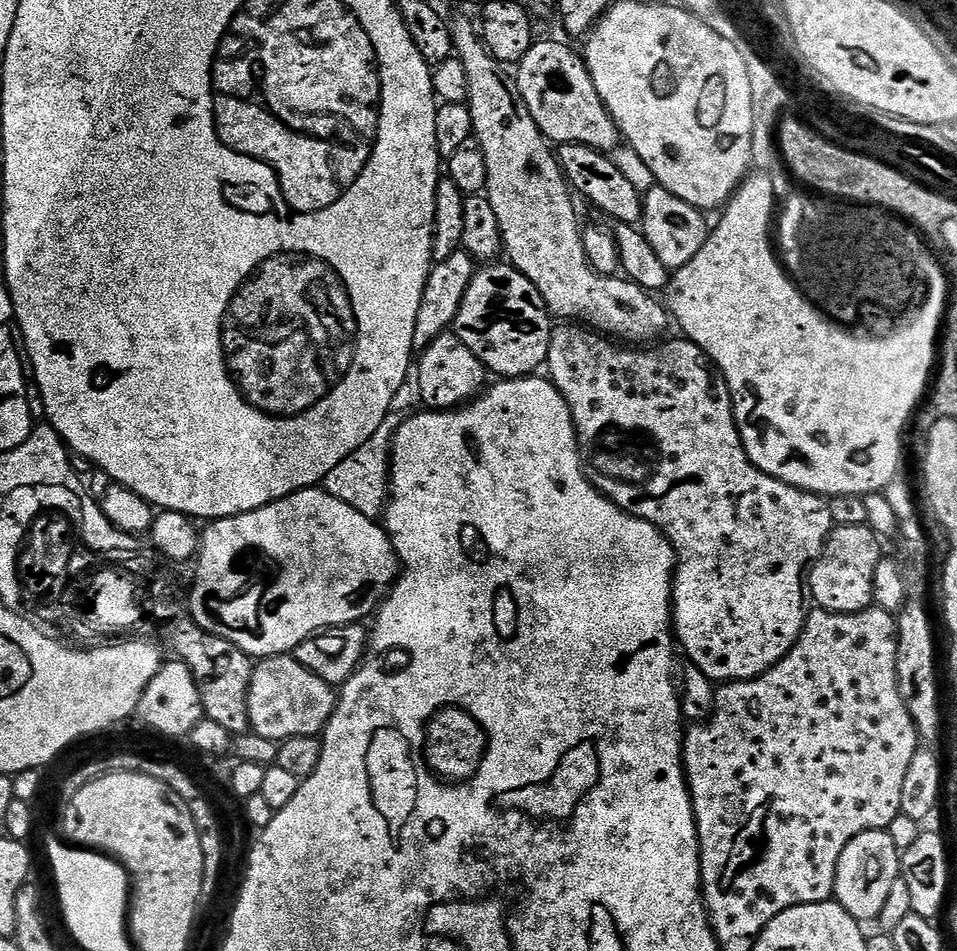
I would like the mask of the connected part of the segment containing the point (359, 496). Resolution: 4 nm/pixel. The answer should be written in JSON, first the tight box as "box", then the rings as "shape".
{"box":[322,410,405,521],"shape":[[[399,410],[389,412],[382,426],[378,426],[378,430],[374,430],[374,434],[370,434],[370,438],[366,438],[366,442],[362,442],[362,446],[358,446],[358,450],[350,454],[350,458],[338,462],[338,466],[330,470],[330,474],[322,482],[324,491],[346,502],[346,506],[354,506],[358,514],[366,514],[366,518],[379,521],[386,511],[386,501],[390,496],[391,443],[404,419],[405,413],[400,413]]]}

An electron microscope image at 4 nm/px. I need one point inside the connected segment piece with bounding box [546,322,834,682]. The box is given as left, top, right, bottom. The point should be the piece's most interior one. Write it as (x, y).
(655, 437)

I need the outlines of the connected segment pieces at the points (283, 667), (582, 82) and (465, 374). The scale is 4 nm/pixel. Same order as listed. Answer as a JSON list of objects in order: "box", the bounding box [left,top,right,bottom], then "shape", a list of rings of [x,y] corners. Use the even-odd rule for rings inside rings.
[{"box":[248,655,338,742],"shape":[[[295,655],[270,656],[252,669],[248,687],[248,722],[251,731],[283,742],[299,736],[320,736],[336,709],[338,696],[333,685],[322,682],[318,674],[306,670]]]},{"box":[514,39,621,154],"shape":[[[539,39],[516,66],[514,79],[535,124],[551,143],[588,145],[605,154],[621,145],[620,128],[602,102],[588,65],[568,45]]]},{"box":[414,330,486,410],"shape":[[[449,330],[434,338],[430,346],[419,353],[414,380],[415,376],[420,383],[420,396],[424,399],[425,409],[452,410],[480,395],[485,387],[486,369],[482,361],[458,339],[455,331]]]}]

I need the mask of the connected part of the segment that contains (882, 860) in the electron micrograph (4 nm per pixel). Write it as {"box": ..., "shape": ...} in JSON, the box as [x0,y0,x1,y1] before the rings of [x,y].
{"box":[835,830,902,922],"shape":[[[873,830],[858,834],[842,850],[842,858],[838,858],[838,870],[836,871],[835,903],[840,904],[861,922],[879,921],[886,900],[894,887],[894,880],[902,876],[900,858],[902,853],[894,846],[894,838],[886,830]]]}

